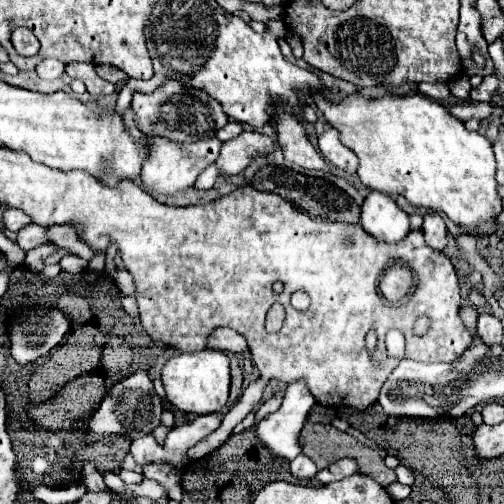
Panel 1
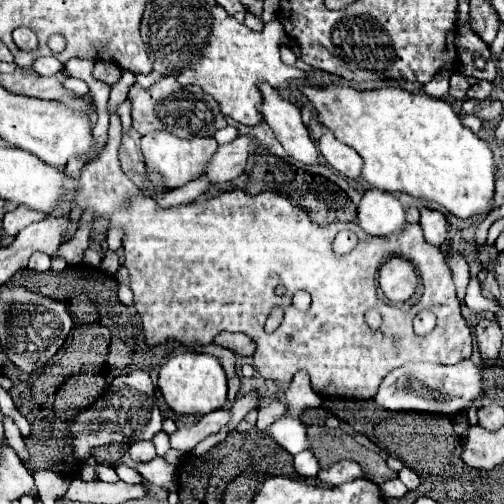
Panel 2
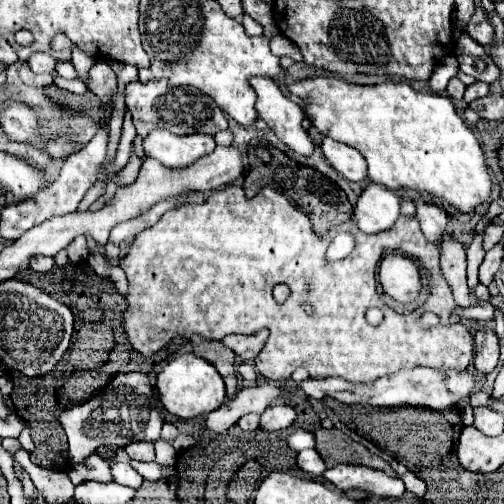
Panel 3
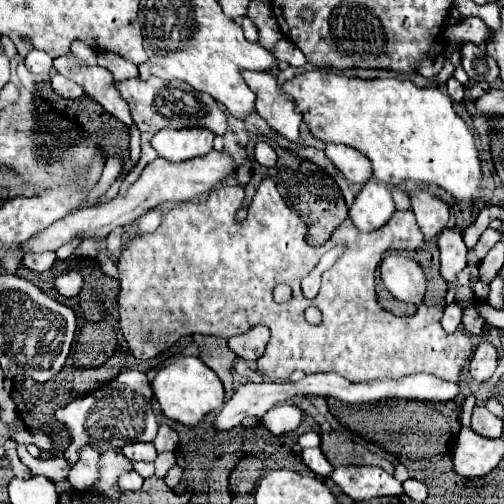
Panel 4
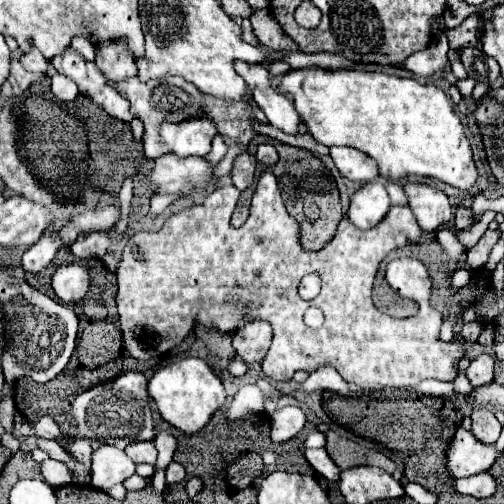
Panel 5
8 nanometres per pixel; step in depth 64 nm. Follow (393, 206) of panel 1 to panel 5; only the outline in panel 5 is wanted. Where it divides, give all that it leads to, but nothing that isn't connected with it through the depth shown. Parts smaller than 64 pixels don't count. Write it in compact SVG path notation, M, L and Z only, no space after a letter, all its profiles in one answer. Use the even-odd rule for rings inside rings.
M366 182L354 196L348 208L350 222L360 230L374 228L390 210L392 202L382 182Z

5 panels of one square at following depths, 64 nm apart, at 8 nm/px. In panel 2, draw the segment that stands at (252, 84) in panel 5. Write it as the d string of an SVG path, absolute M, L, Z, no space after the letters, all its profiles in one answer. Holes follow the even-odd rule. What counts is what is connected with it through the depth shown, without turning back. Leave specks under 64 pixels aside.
M262 84L262 112L268 126L274 130L274 136L284 146L286 154L292 160L298 160L306 166L320 164L316 144L310 140L308 128L302 124L300 108L296 108L292 102L282 98L272 86Z

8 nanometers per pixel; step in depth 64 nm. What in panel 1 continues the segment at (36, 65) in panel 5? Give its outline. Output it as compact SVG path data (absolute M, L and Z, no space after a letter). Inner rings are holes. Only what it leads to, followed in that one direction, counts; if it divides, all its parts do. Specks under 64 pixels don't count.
M46 58L36 66L36 74L44 80L56 80L66 72L66 64L62 64L60 60L54 58Z

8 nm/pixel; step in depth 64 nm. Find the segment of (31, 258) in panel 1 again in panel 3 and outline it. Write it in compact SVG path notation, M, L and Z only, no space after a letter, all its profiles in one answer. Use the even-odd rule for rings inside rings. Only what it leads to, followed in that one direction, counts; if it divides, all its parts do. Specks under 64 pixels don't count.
M34 256L30 260L30 268L36 272L48 272L54 266L53 257L49 256Z

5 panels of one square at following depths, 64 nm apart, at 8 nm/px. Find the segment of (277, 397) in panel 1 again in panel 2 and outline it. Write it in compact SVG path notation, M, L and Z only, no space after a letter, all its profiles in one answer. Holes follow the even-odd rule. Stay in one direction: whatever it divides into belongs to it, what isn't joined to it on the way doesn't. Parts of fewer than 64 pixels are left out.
M274 400L274 402L270 402L268 406L262 406L262 408L258 408L258 422L256 422L256 428L260 428L260 430L264 430L266 426L270 426L278 416L282 416L286 412L286 406L284 406L284 402L280 402L280 400Z

